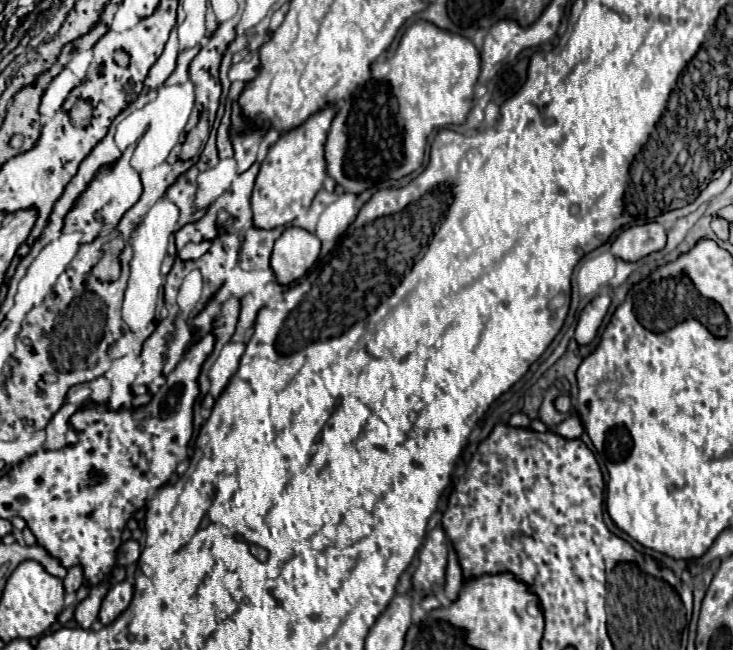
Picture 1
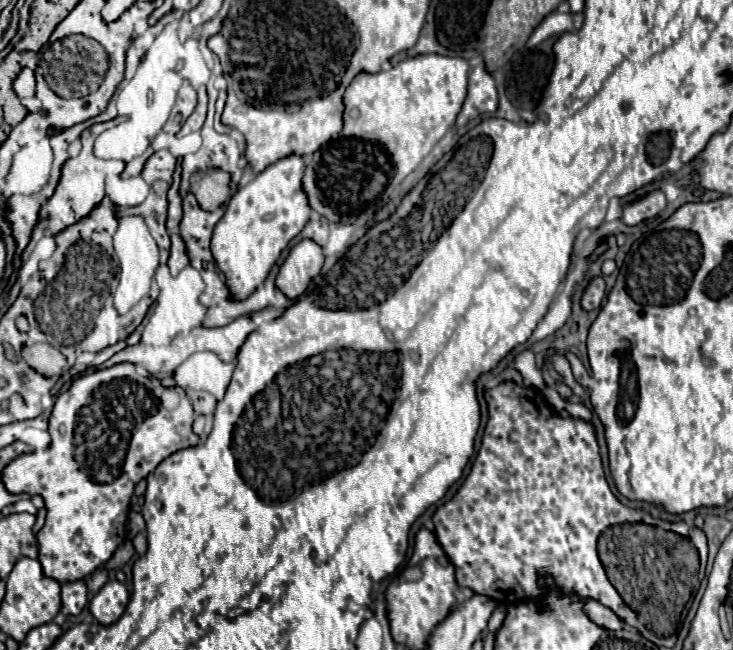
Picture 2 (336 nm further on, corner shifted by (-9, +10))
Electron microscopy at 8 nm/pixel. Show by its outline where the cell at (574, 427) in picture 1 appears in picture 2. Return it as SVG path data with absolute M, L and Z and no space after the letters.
M566 403L566 411L568 411L574 419L582 419L582 421L590 421L590 417L592 417L590 409L584 407L582 403L578 403L578 405L574 405L574 403Z

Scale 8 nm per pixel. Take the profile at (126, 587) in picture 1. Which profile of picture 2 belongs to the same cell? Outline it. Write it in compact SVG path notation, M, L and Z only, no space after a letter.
M108 581L90 601L90 613L100 625L112 625L128 605L128 591L120 581Z

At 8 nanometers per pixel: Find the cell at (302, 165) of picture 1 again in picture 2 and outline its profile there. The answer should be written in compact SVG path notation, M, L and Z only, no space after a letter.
M298 155L284 157L266 167L232 195L224 217L214 227L210 251L232 299L248 299L264 283L280 253L308 223L312 209L302 191L302 171L304 159Z

